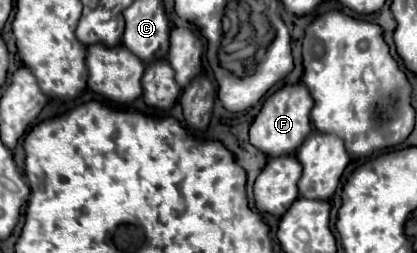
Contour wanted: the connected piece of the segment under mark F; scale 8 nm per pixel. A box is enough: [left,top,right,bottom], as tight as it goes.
[250,85,314,159]

